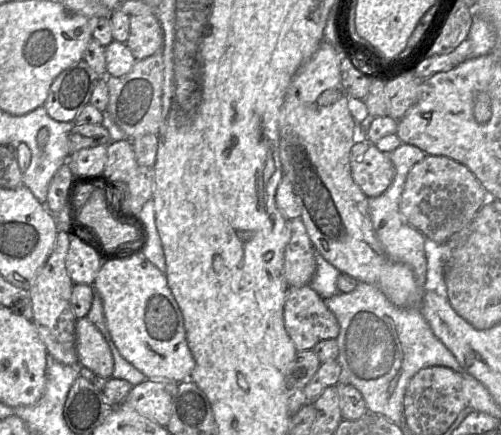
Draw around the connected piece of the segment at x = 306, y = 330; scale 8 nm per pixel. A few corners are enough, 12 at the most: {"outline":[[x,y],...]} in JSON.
{"outline":[[310,285],[289,288],[284,324],[297,351],[340,330]]}

